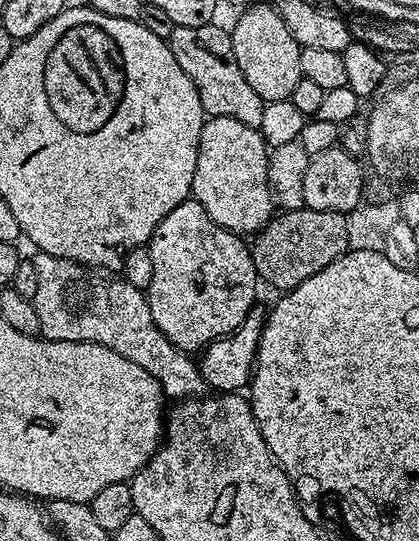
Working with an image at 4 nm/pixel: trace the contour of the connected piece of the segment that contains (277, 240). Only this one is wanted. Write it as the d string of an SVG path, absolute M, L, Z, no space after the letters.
M286 209L278 213L251 240L250 252L258 279L286 292L311 278L348 251L347 217L342 212Z

